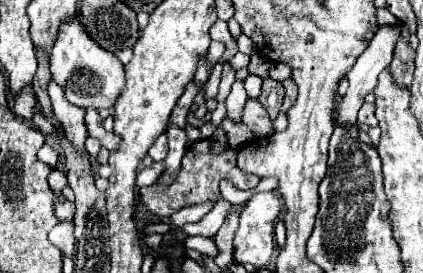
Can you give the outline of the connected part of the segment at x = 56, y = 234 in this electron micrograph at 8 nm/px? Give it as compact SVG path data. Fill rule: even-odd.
M59 222L51 232L49 232L51 244L55 244L63 256L73 256L75 254L75 236L73 236L73 222Z

